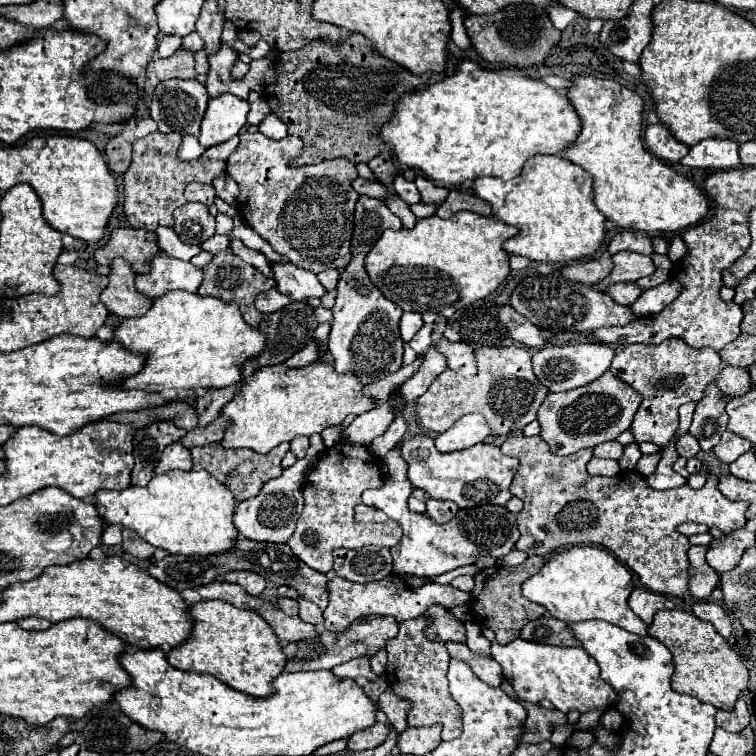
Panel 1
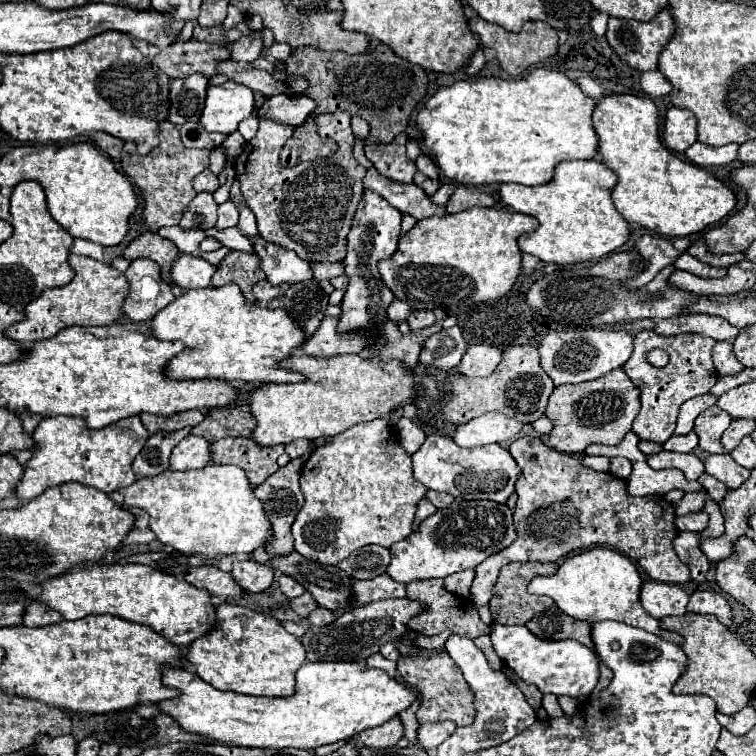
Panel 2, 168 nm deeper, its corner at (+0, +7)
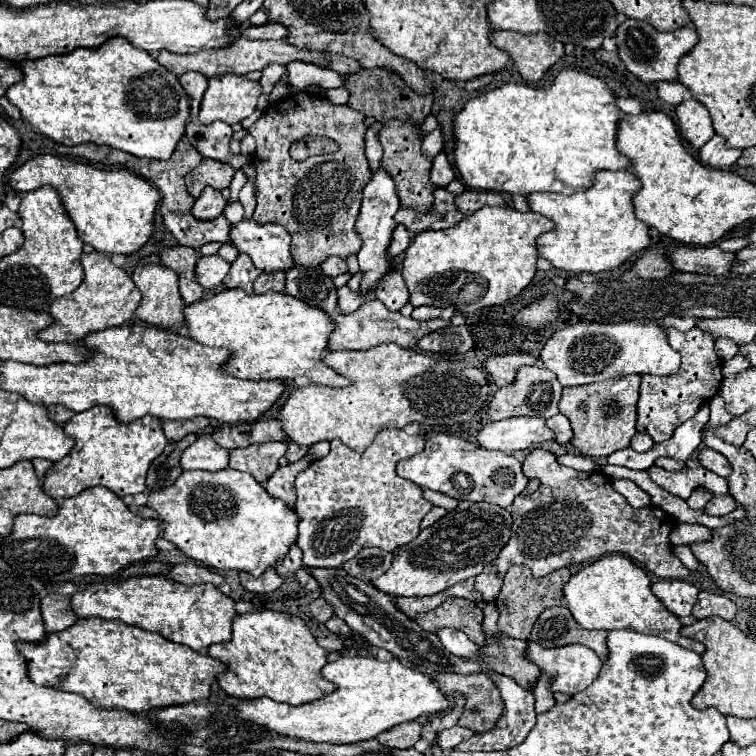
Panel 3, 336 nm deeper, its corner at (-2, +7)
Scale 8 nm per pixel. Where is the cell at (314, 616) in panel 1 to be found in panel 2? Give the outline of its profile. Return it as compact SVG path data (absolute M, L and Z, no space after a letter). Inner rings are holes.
M317 607L317 609L307 617L307 621L309 621L311 625L315 625L315 627L323 627L323 625L335 621L335 619L337 619L337 613L329 613L329 611L323 609L323 607Z

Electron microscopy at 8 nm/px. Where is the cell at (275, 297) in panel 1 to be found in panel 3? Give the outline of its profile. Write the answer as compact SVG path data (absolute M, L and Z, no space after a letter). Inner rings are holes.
M273 271L273 273L261 273L259 279L253 283L255 293L265 293L265 291L283 291L285 289L285 273L283 271Z

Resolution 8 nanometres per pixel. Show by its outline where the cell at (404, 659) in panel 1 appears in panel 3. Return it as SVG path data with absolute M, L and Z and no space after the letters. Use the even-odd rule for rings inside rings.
M443 673L439 689L451 697L453 691L461 691L467 697L465 711L459 719L459 725L473 729L475 733L485 733L495 727L503 715L503 699L493 679L485 673L479 675L457 675Z

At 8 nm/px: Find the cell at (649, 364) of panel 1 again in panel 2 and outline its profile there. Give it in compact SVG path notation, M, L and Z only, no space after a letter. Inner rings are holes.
M641 331L633 339L633 355L621 367L629 379L641 391L641 411L633 421L633 431L641 439L649 439L655 443L665 443L675 429L675 421L679 415L679 407L683 401L693 399L697 395L709 393L709 389L717 383L717 373L711 359L711 349L715 341L711 337L687 333L675 337L659 337L653 331ZM651 349L665 349L669 353L669 363L665 367L653 367L645 359Z

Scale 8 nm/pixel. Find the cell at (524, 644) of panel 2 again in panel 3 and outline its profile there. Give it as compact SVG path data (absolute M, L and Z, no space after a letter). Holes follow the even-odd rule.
M529 643L527 657L541 667L541 673L555 675L553 691L575 695L587 689L601 671L601 659L585 645L565 645L559 649L543 649Z

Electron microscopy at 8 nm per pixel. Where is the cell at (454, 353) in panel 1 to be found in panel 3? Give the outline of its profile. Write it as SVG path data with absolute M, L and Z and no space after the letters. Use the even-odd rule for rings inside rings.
M495 355L495 357L489 357L487 363L485 363L485 371L489 373L489 379L503 387L507 383L513 383L515 381L515 375L519 371L519 367L525 367L525 365L535 365L539 363L533 355Z

